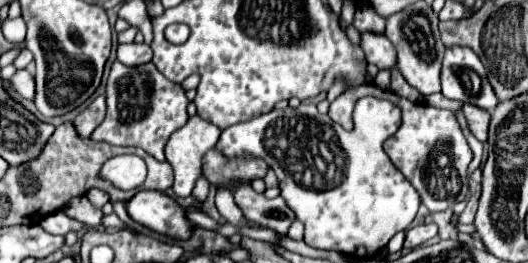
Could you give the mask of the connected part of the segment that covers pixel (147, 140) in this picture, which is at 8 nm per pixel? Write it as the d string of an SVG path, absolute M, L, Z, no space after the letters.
M113 62L111 74L106 86L106 116L91 134L91 140L95 142L107 142L113 146L139 146L147 150L153 158L165 160L163 148L169 136L179 130L189 114L187 114L187 96L185 90L169 82L151 62L141 64L135 68L129 68L121 62Z

